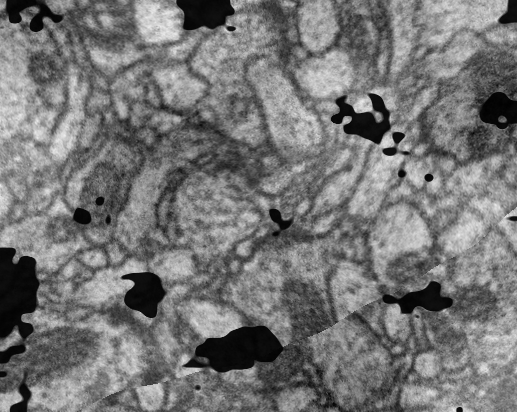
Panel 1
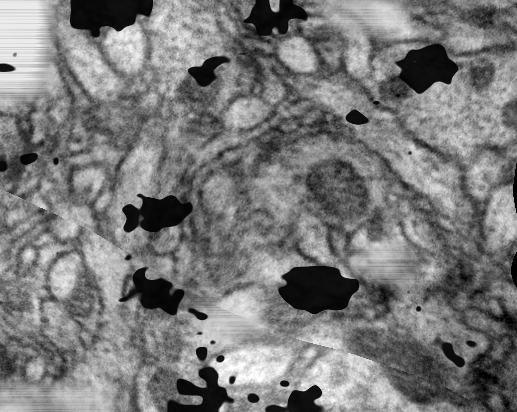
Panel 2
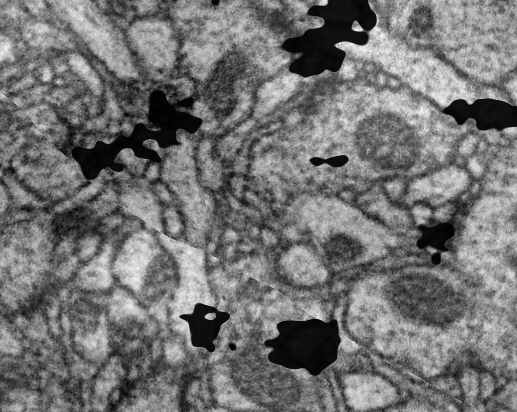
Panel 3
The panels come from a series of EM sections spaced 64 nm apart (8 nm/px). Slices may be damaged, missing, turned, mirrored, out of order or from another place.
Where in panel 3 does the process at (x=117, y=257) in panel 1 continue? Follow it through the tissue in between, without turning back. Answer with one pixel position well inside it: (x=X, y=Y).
(x=395, y=187)

